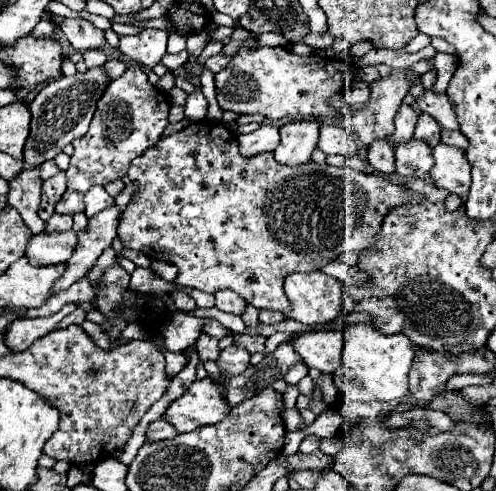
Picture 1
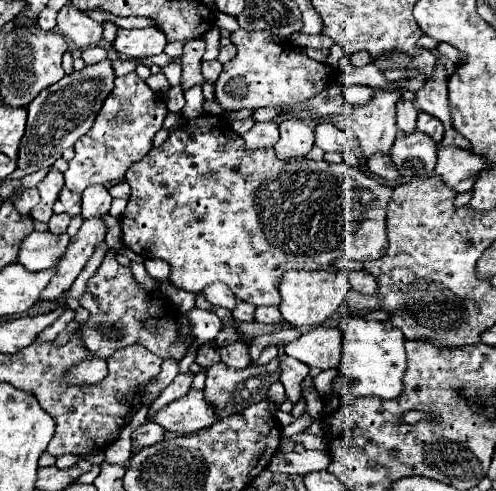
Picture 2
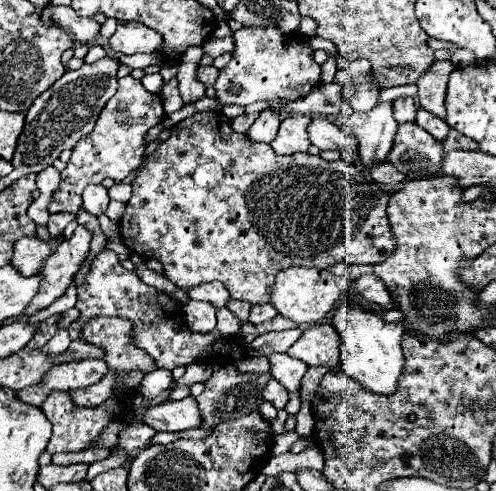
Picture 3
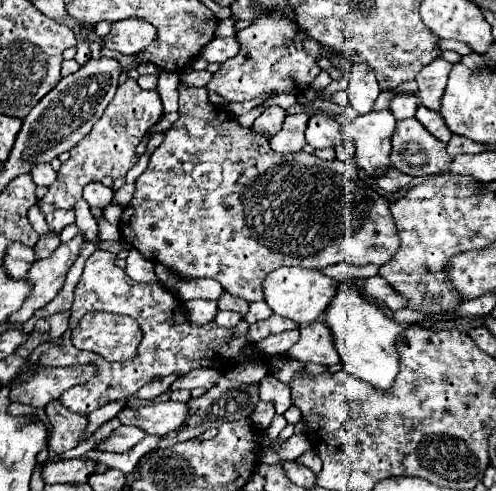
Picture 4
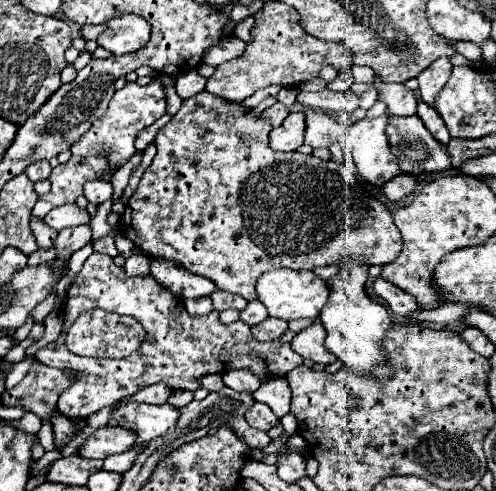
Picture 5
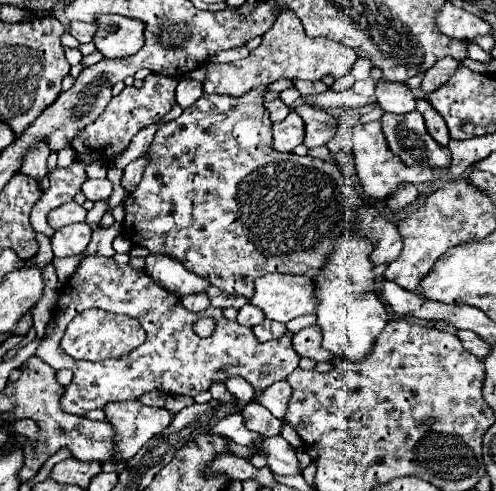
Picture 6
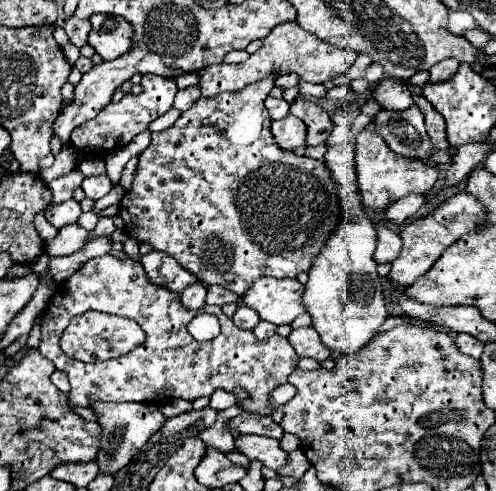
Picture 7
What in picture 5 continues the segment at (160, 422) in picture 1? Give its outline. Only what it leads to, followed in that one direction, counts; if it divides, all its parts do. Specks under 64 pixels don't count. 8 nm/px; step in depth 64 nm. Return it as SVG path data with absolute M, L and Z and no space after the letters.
M104 426L100 430L96 430L78 450L78 454L86 456L86 458L100 458L104 460L106 456L112 454L122 454L126 450L130 450L136 444L136 432L116 426Z

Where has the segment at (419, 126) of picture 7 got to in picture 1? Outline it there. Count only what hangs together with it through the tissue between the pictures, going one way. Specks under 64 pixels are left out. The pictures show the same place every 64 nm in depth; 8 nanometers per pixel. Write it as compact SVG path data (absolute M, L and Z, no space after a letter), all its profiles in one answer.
M408 140L394 150L396 174L406 178L424 178L432 168L432 150L422 140Z

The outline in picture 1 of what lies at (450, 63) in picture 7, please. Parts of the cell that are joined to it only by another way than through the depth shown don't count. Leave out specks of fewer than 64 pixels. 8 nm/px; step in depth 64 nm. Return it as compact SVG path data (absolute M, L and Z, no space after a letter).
M424 90L424 94L420 96L420 110L438 120L440 126L450 130L460 130L456 112L446 94L434 94L432 90Z

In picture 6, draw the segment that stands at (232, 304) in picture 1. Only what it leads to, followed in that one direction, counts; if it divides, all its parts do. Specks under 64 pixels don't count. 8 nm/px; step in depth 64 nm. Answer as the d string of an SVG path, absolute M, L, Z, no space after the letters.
M146 256L146 272L152 276L152 280L156 280L156 284L180 298L188 294L202 294L210 286L208 280L188 272L178 260L172 260L170 256Z

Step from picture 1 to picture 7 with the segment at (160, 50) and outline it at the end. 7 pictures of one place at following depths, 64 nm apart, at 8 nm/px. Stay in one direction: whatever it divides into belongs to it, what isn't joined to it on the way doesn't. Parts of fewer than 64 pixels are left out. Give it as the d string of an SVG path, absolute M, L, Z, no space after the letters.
M94 14L90 18L90 24L92 32L88 34L88 44L92 44L104 60L120 58L124 52L132 50L134 26L122 16Z

